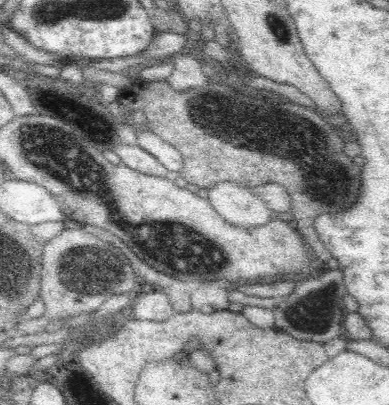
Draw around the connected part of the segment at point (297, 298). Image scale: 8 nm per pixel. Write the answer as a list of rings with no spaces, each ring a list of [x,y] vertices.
[[[324,268],[314,278],[296,282],[292,293],[288,293],[284,299],[277,301],[272,308],[275,319],[274,329],[282,330],[298,340],[319,344],[340,337],[346,315],[342,297],[346,295],[346,292],[347,287],[341,270]]]

